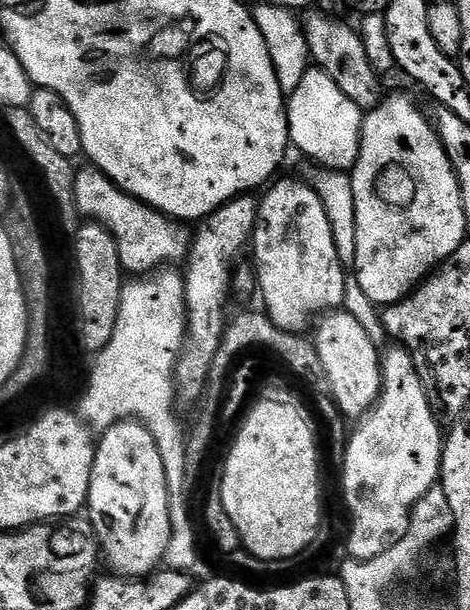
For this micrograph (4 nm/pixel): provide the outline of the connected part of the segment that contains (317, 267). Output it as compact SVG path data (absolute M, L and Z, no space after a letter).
M281 179L265 188L266 196L261 196L258 204L258 220L252 236L252 270L270 320L285 331L306 333L316 317L333 313L345 304L342 302L346 299L348 271L338 256L324 201L320 201L309 182Z

